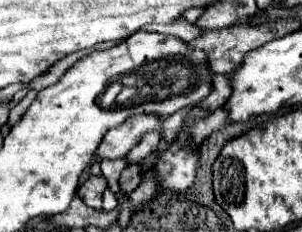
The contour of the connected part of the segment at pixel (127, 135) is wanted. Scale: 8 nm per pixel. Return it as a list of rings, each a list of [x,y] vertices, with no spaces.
[[[142,115],[142,117],[132,117],[126,125],[110,129],[106,137],[102,139],[96,157],[100,159],[120,159],[126,157],[128,151],[140,143],[142,135],[150,131],[160,131],[160,117],[154,115]]]

